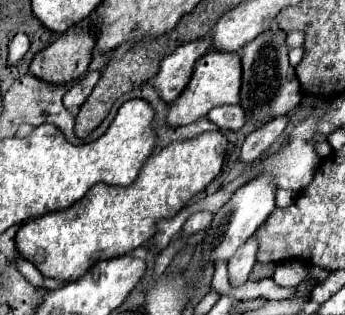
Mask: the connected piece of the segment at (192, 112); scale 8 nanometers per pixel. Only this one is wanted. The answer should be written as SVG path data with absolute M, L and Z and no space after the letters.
M207 51L193 69L191 81L183 89L183 93L169 105L167 113L167 125L169 127L181 127L197 121L199 117L205 117L213 107L219 105L233 105L239 103L239 89L241 89L241 59L237 53L213 53Z

